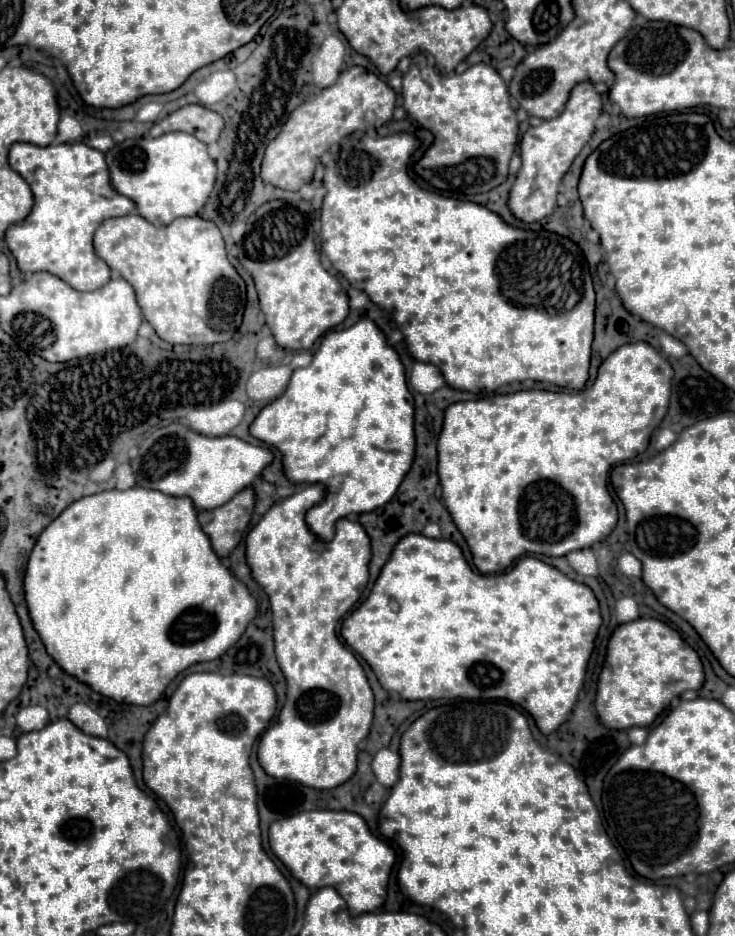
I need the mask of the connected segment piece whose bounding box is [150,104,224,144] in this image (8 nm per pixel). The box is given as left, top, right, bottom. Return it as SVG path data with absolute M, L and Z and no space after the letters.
M192 104L192 106L184 106L176 112L172 112L164 120L156 122L150 128L150 136L156 138L156 136L162 136L166 132L176 132L176 130L188 132L188 134L196 136L198 140L212 144L218 140L218 136L224 130L224 118L214 110L208 110L200 104Z

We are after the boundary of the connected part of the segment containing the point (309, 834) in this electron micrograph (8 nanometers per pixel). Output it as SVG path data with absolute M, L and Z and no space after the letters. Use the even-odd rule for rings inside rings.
M306 810L276 820L270 826L270 848L308 888L336 888L352 916L374 912L386 900L396 852L388 842L370 832L360 814L346 810Z

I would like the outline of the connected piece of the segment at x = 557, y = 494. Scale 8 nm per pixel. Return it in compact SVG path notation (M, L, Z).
M634 342L634 344L624 344L616 352L612 352L600 366L596 382L588 390L580 392L548 392L548 390L520 390L514 394L493 394L470 400L470 402L456 402L446 408L444 416L444 426L438 438L438 476L442 484L442 498L446 508L450 510L458 530L466 538L474 564L482 574L494 574L494 572L504 572L508 566L512 566L520 556L524 554L542 554L542 556L566 556L568 552L588 548L602 538L606 538L618 522L618 508L608 492L608 472L612 470L614 464L626 462L642 454L648 444L652 432L660 426L668 412L670 404L670 380L672 380L672 366L658 350L654 350L648 342Z

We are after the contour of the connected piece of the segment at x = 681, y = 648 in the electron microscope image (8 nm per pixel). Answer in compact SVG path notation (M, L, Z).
M638 618L614 630L606 662L600 672L596 710L606 728L628 730L632 726L650 726L668 708L674 696L686 690L700 690L704 668L700 656L666 622L656 618Z

